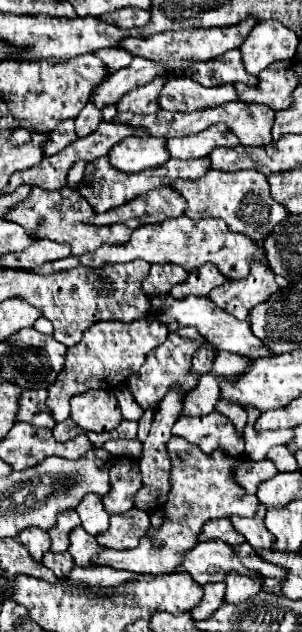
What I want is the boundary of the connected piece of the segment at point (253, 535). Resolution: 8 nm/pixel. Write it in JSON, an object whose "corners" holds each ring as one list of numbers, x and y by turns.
{"corners":[[260,507,258,515,254,515,250,519,230,517,234,529,240,531,254,549,272,549,272,545,274,545,272,533,264,527,264,513,266,513,266,507]]}

